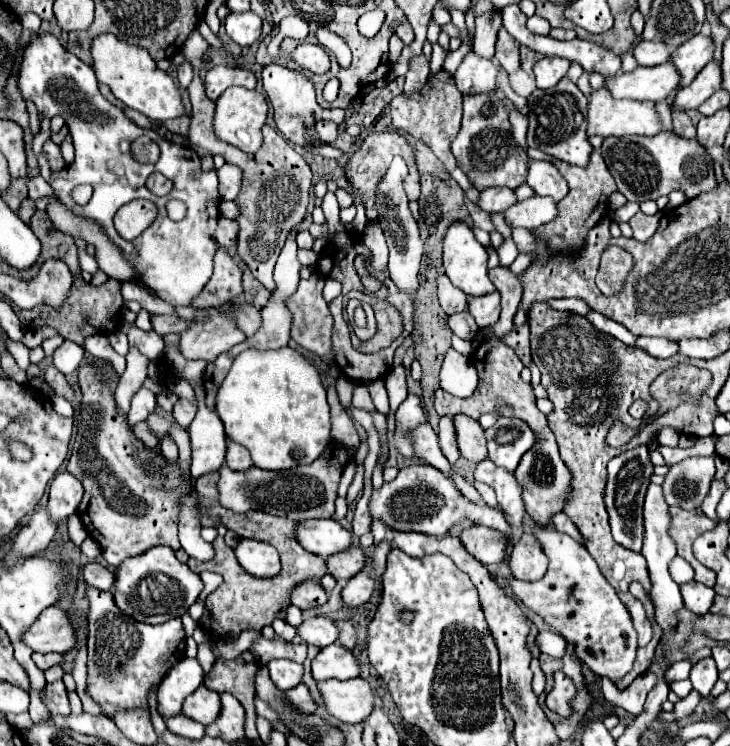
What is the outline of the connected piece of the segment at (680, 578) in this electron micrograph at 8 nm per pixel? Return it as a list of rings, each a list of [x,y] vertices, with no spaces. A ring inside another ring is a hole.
[[[676,557],[676,559],[672,561],[670,573],[672,573],[672,577],[674,577],[674,581],[676,581],[678,585],[684,585],[684,583],[692,581],[692,577],[694,577],[692,567],[690,567],[682,557]]]

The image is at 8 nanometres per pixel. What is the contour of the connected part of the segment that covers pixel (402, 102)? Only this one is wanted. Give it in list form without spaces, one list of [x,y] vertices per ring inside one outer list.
[[[440,69],[438,73],[430,75],[426,85],[414,93],[402,93],[398,97],[392,99],[390,103],[392,109],[392,127],[394,129],[404,129],[410,135],[414,135],[416,139],[424,141],[434,153],[436,157],[446,165],[446,169],[454,169],[456,161],[454,155],[450,151],[450,143],[456,137],[458,129],[460,129],[460,121],[462,121],[462,93],[456,89],[452,75],[446,73],[444,69]]]

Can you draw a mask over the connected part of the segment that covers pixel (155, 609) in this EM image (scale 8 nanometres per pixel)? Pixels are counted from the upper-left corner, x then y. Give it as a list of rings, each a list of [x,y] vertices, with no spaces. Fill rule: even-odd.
[[[152,547],[146,553],[140,553],[132,559],[126,559],[116,569],[116,583],[112,589],[116,607],[142,623],[166,623],[168,619],[180,617],[188,611],[188,607],[196,601],[202,591],[202,581],[196,573],[190,571],[186,563],[180,563],[172,549],[168,547]]]

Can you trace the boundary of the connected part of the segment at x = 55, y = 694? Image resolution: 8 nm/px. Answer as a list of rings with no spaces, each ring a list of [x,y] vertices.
[[[62,679],[54,681],[52,685],[46,685],[46,701],[48,701],[48,709],[52,715],[62,715],[62,717],[70,715],[66,687],[64,687]]]

